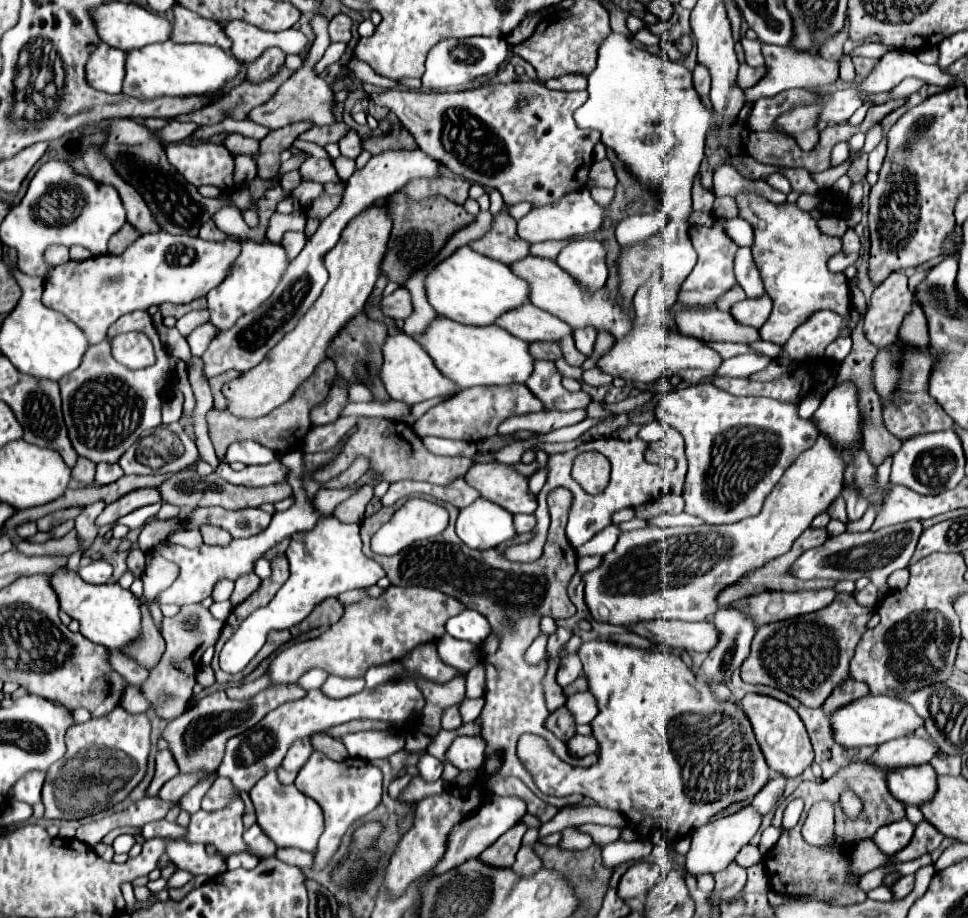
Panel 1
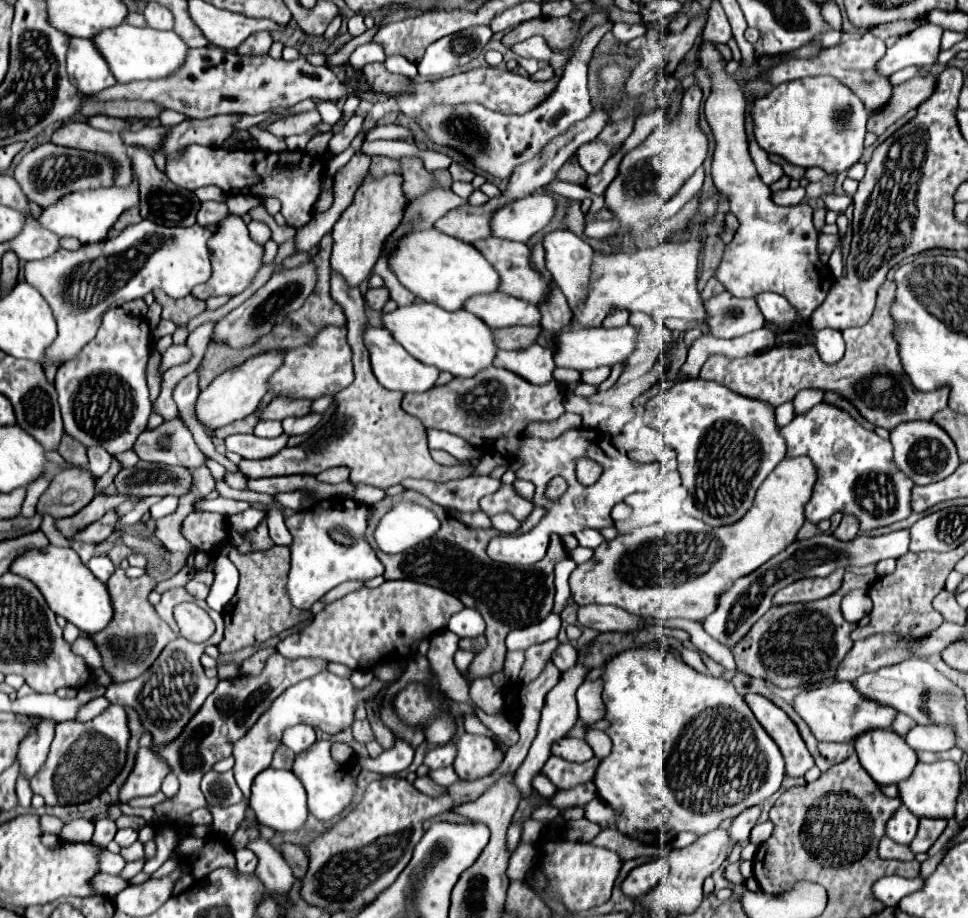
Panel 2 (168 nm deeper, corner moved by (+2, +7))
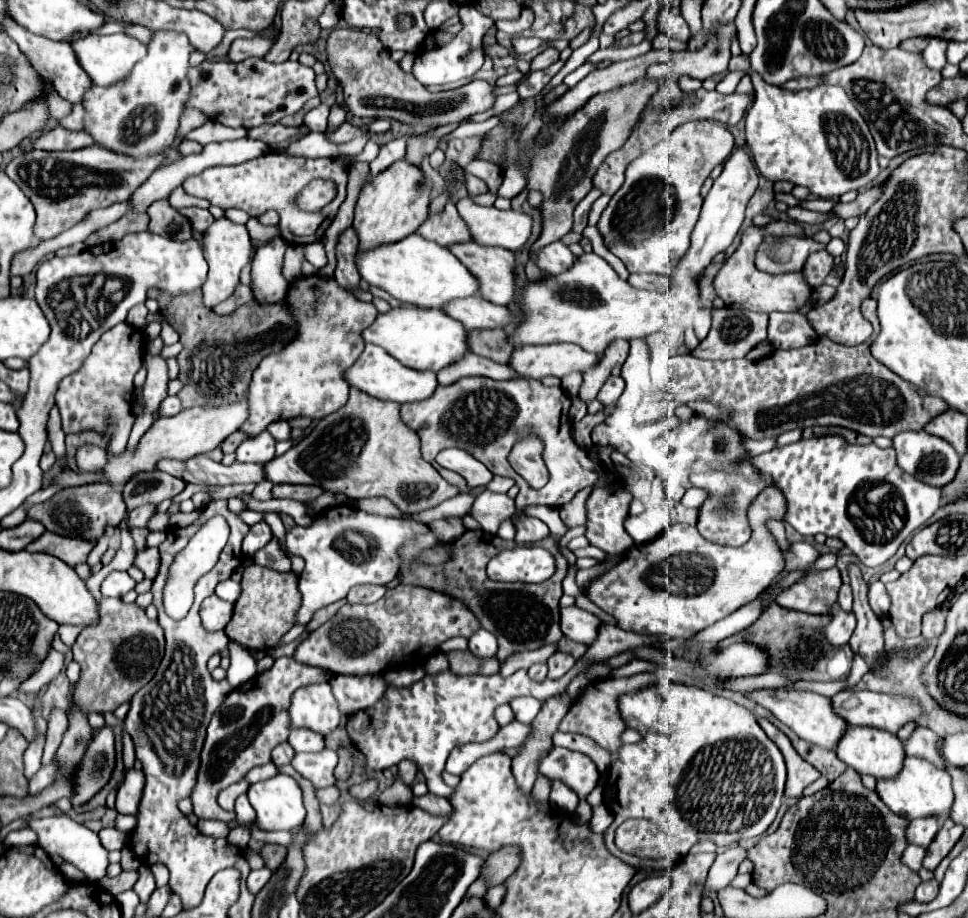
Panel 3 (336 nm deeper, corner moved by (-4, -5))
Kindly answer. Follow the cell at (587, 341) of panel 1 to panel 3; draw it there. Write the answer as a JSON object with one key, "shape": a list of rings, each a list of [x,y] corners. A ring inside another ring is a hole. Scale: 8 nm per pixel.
{"shape":[[[554,241],[536,251],[536,265],[550,275],[558,275],[570,269],[574,259],[576,257],[570,253],[570,249],[562,241]]]}

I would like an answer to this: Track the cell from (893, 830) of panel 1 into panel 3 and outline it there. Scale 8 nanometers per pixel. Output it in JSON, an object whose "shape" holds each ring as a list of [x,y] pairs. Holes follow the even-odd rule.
{"shape":[[[922,817],[922,819],[910,821],[906,837],[908,837],[908,843],[928,847],[938,831],[940,831],[940,819],[938,817]]]}

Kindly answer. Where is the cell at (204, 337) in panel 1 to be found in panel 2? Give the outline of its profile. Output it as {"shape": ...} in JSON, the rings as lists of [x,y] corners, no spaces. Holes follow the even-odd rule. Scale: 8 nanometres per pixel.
{"shape":[[[184,343],[184,345],[172,345],[172,347],[168,347],[168,351],[162,355],[162,369],[166,371],[166,369],[170,369],[170,367],[174,367],[174,365],[182,365],[182,363],[186,363],[188,359],[192,357],[192,351],[190,351],[190,347]]]}

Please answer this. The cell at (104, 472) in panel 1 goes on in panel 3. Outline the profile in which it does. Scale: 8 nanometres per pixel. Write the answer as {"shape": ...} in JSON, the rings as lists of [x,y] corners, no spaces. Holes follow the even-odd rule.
{"shape":[[[82,445],[76,451],[76,465],[80,471],[98,471],[106,465],[106,451],[96,445]]]}

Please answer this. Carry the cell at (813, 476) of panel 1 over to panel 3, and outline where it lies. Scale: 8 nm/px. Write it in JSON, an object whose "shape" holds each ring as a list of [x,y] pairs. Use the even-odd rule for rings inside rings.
{"shape":[[[768,487],[748,509],[752,537],[742,547],[726,547],[706,541],[696,527],[674,523],[650,543],[634,545],[626,557],[590,585],[588,597],[604,613],[616,619],[624,631],[638,635],[664,635],[668,639],[692,639],[698,631],[728,617],[752,601],[782,569],[782,553],[766,529],[768,519],[782,521],[786,501],[776,487]]]}

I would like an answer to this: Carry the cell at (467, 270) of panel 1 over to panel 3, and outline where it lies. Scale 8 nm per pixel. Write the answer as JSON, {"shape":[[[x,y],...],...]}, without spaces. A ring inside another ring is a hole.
{"shape":[[[412,233],[390,245],[372,247],[370,251],[358,249],[356,269],[366,283],[384,289],[402,303],[412,303],[416,307],[440,309],[452,299],[478,293],[478,281],[470,275],[470,271],[462,267],[462,263],[446,247],[436,245],[418,233]]]}

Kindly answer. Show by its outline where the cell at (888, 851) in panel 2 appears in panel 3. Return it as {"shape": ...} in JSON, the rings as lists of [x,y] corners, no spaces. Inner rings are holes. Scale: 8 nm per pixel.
{"shape":[[[908,845],[904,855],[902,855],[902,861],[912,869],[912,871],[918,871],[922,867],[922,859],[926,855],[926,849],[920,847],[920,845]]]}

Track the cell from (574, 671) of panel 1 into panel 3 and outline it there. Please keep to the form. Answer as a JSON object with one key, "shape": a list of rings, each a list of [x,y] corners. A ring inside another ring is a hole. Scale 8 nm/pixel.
{"shape":[[[556,651],[550,659],[548,659],[548,677],[550,679],[558,679],[562,677],[564,673],[570,671],[570,667],[576,663],[576,659],[568,653],[562,653],[562,651]]]}

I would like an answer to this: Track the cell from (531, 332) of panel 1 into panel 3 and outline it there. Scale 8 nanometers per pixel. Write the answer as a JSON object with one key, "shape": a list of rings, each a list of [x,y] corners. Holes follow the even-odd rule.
{"shape":[[[480,295],[450,301],[450,305],[446,305],[446,309],[442,309],[442,313],[460,321],[468,331],[470,329],[504,327],[506,323],[512,321],[512,315],[508,313],[506,307],[494,305],[486,299],[482,299]]]}

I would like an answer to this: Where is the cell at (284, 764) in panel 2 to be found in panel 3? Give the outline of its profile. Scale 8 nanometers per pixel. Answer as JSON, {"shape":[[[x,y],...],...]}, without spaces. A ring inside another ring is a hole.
{"shape":[[[284,741],[280,743],[274,751],[272,751],[272,763],[274,765],[284,765],[284,763],[290,763],[290,759],[294,757],[294,749]]]}

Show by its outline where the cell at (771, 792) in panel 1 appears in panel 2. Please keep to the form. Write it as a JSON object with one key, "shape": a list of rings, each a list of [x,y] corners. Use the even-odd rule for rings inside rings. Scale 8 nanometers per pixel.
{"shape":[[[754,805],[752,809],[746,809],[744,813],[740,813],[740,815],[732,821],[732,825],[730,825],[728,831],[730,831],[730,835],[732,835],[732,839],[734,839],[736,843],[742,841],[742,839],[746,839],[746,837],[750,835],[750,831],[752,831],[752,827],[756,825],[760,813],[762,813],[762,805]]]}

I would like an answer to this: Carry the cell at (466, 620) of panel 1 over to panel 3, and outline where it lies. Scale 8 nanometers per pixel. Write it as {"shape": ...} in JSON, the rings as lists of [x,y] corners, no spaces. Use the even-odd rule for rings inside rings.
{"shape":[[[480,629],[480,631],[476,631],[470,637],[470,647],[468,649],[476,657],[494,657],[496,651],[498,651],[498,641],[496,641],[496,637],[490,631]]]}

